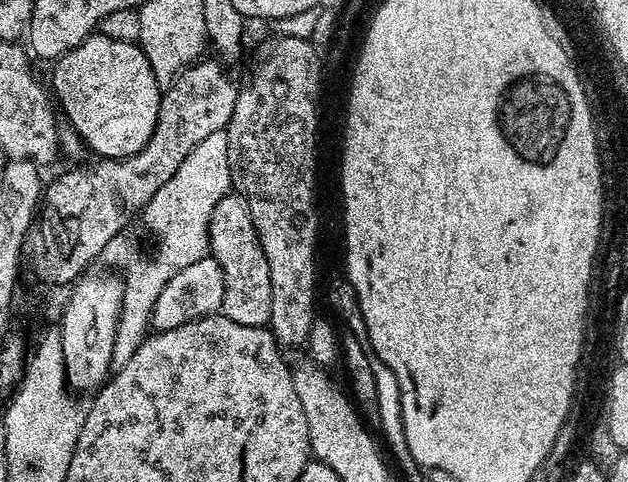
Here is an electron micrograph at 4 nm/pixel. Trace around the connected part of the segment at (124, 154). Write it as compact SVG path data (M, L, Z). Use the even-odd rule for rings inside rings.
M91 35L80 42L72 51L57 58L54 65L53 96L62 100L69 126L82 138L85 148L102 157L125 159L140 152L150 141L158 122L162 93L152 75L152 67L144 55L141 44L112 39L105 35Z

